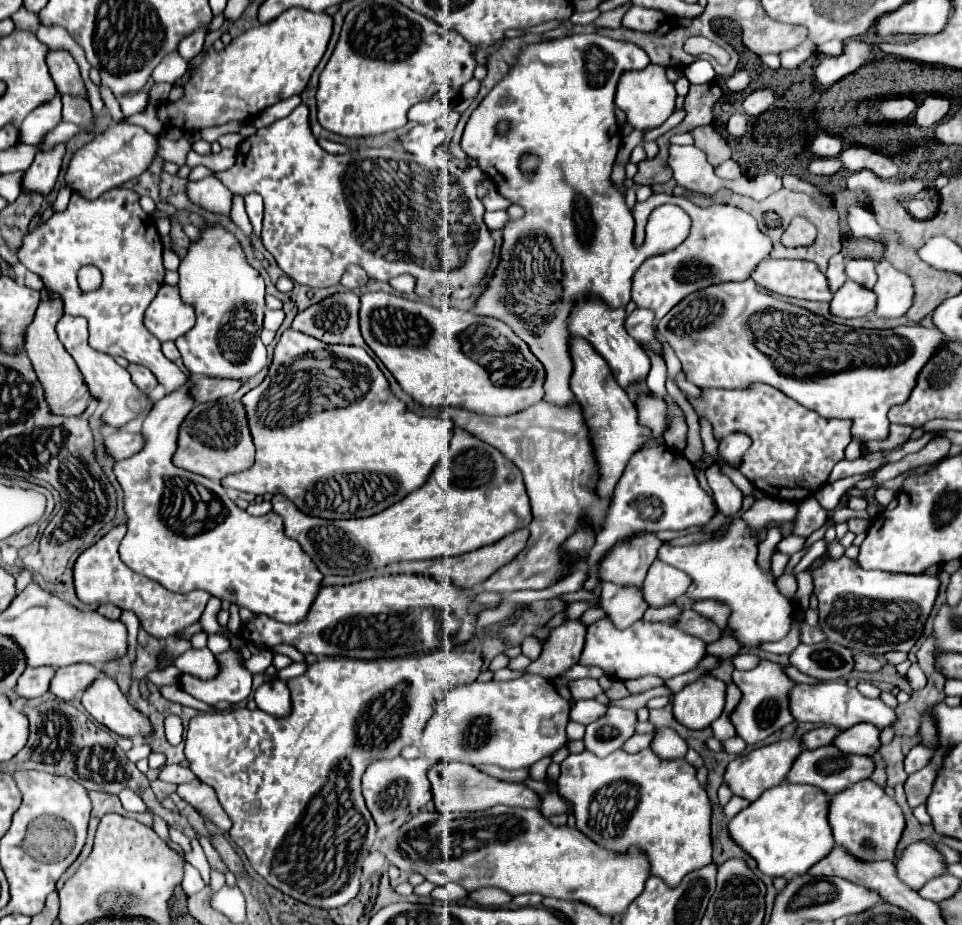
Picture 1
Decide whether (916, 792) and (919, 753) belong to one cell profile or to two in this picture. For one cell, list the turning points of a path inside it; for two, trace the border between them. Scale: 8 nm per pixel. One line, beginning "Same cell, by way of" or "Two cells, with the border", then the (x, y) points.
Two cells, with the border (908, 774), (915, 773), (915, 771), (918, 771), (919, 769), (923, 769), (923, 767), (926, 767), (933, 760), (934, 751)

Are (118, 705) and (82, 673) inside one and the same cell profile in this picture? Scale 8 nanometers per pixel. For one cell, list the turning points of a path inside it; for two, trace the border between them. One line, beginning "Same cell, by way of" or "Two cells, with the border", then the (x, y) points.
Two cells, with the border (80, 700), (80, 698), (83, 696), (83, 693), (96, 680), (104, 678), (104, 675)

